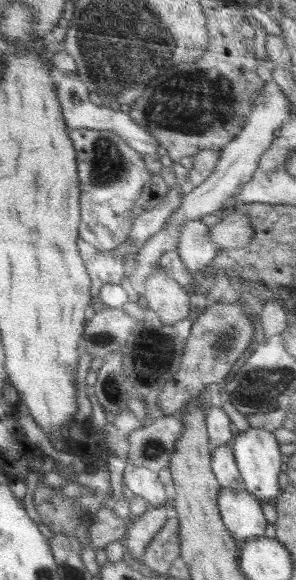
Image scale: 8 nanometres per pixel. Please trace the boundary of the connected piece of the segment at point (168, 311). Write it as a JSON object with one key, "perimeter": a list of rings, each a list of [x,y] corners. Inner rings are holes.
{"perimeter":[[[161,267],[146,278],[144,286],[151,315],[157,316],[164,324],[174,325],[195,309],[194,298]]]}

